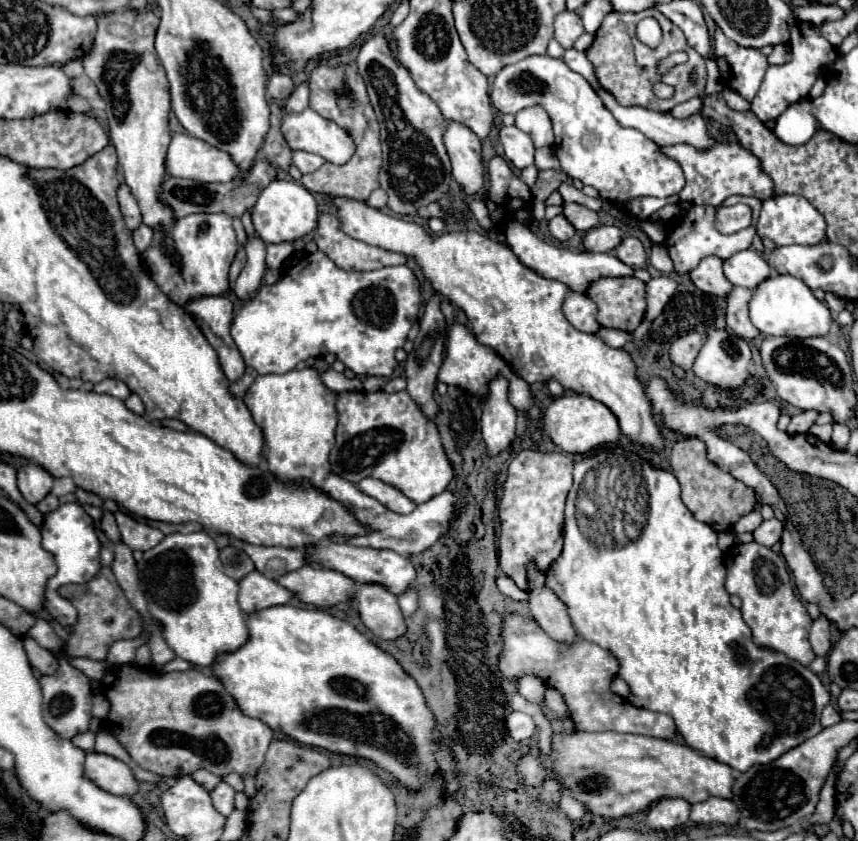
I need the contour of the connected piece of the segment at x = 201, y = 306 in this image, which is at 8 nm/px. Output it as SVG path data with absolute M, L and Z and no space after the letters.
M205 296L191 300L185 310L193 316L207 342L215 348L225 376L231 382L241 378L245 364L229 334L233 322L233 302L225 296Z

